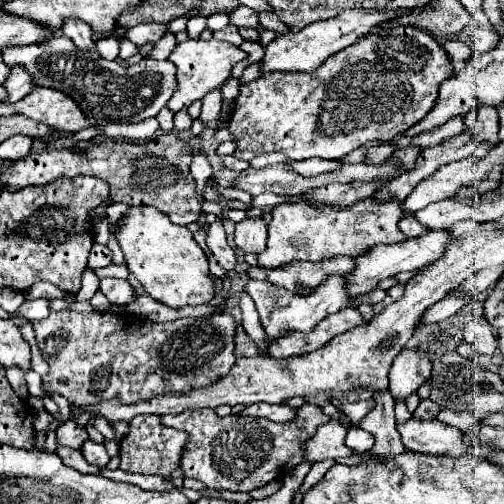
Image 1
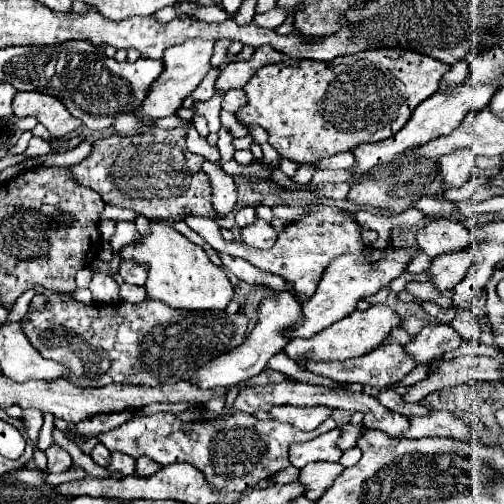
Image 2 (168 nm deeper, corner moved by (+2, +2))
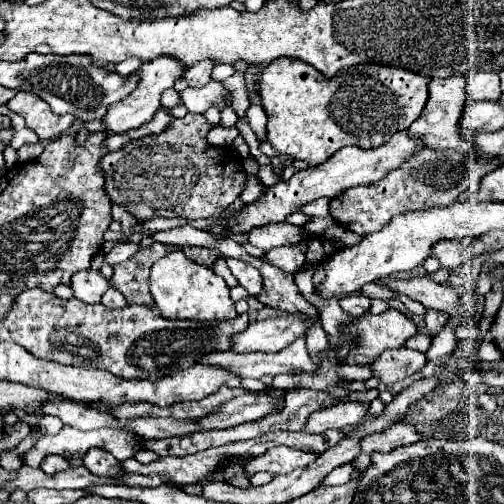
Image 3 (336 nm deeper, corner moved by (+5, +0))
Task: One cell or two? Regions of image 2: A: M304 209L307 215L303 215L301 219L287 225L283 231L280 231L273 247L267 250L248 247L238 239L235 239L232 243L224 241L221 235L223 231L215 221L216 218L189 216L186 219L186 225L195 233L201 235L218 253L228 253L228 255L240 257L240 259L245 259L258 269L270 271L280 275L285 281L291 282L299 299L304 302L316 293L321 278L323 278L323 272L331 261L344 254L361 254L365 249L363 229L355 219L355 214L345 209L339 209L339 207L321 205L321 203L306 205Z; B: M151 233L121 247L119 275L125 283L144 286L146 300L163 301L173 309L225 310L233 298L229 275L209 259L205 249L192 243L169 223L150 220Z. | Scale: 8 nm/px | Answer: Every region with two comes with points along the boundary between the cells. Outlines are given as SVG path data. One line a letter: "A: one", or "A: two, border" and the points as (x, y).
A: one
B: two, border (122, 260), (142, 263), (147, 267), (144, 285)

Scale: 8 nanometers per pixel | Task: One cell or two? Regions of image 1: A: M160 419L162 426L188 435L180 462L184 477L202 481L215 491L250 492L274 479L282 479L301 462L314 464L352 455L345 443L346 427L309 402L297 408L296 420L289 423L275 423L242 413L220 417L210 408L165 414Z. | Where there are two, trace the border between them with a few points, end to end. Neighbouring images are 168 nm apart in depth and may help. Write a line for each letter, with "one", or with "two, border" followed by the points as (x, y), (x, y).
A: two, border (330, 420), (321, 424), (303, 443), (301, 449), (304, 461)

